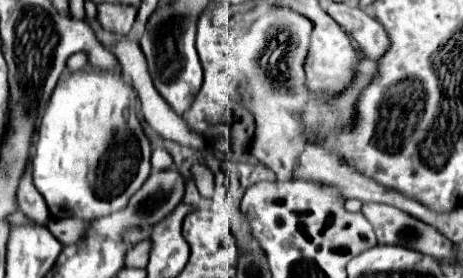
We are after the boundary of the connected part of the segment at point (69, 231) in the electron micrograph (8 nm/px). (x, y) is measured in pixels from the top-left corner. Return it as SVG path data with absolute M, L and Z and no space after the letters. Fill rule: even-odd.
M50 218L46 226L62 244L74 244L76 240L80 240L82 230L86 228L84 220L76 220L76 218L68 218L68 220Z

